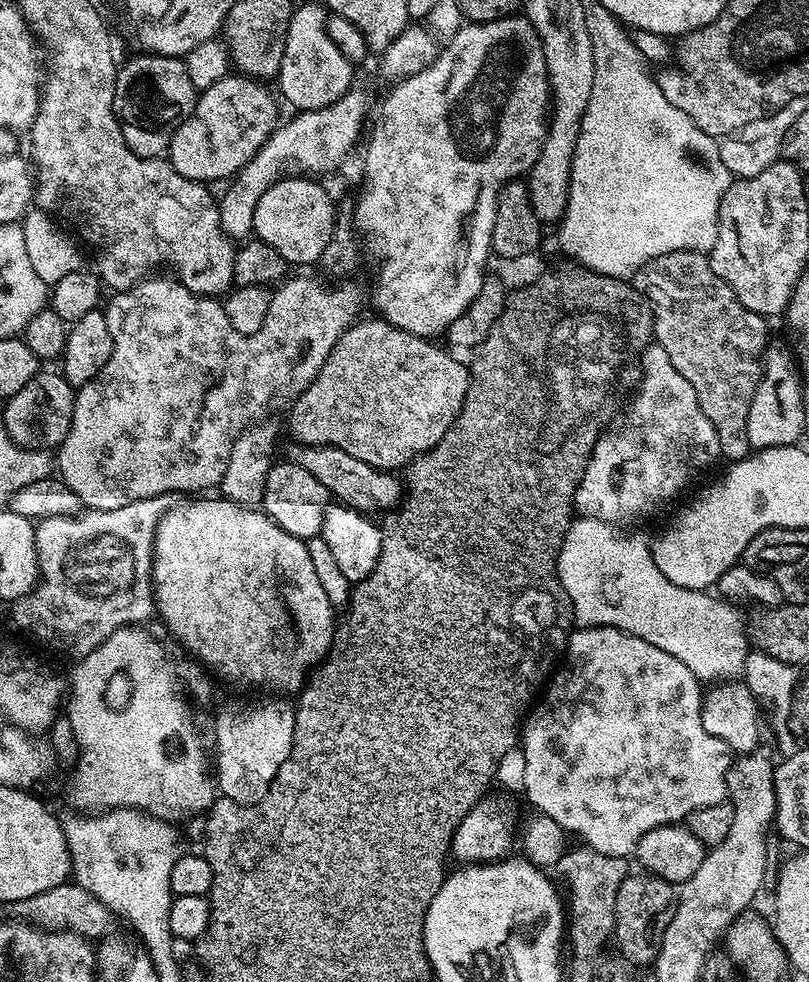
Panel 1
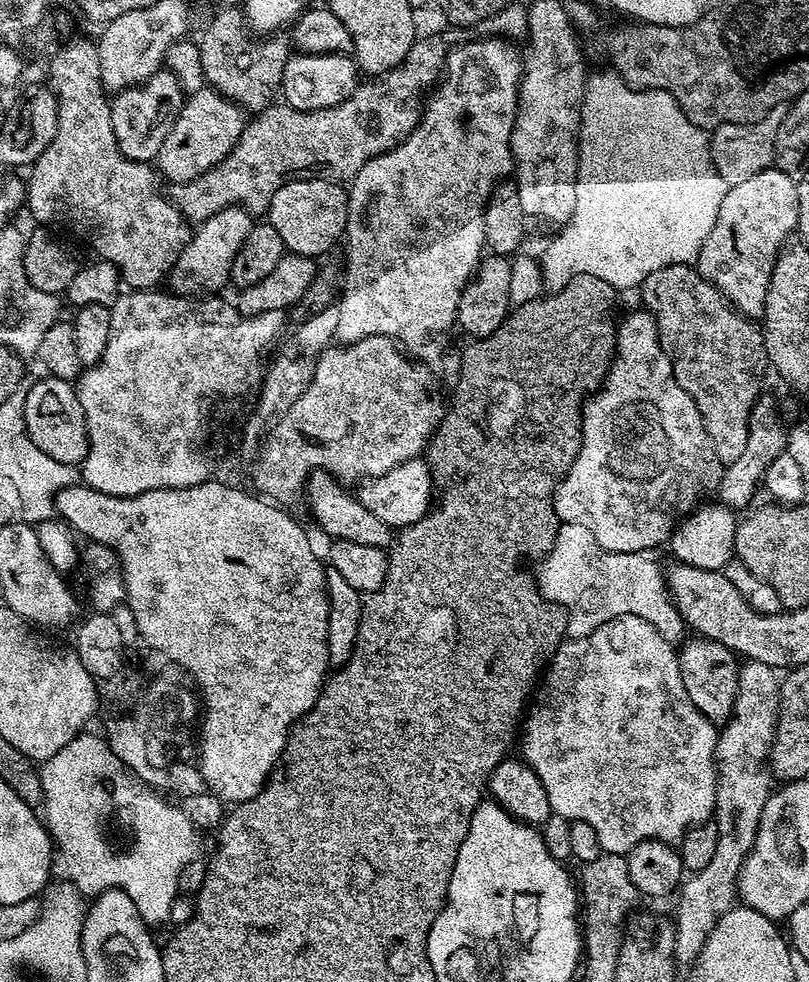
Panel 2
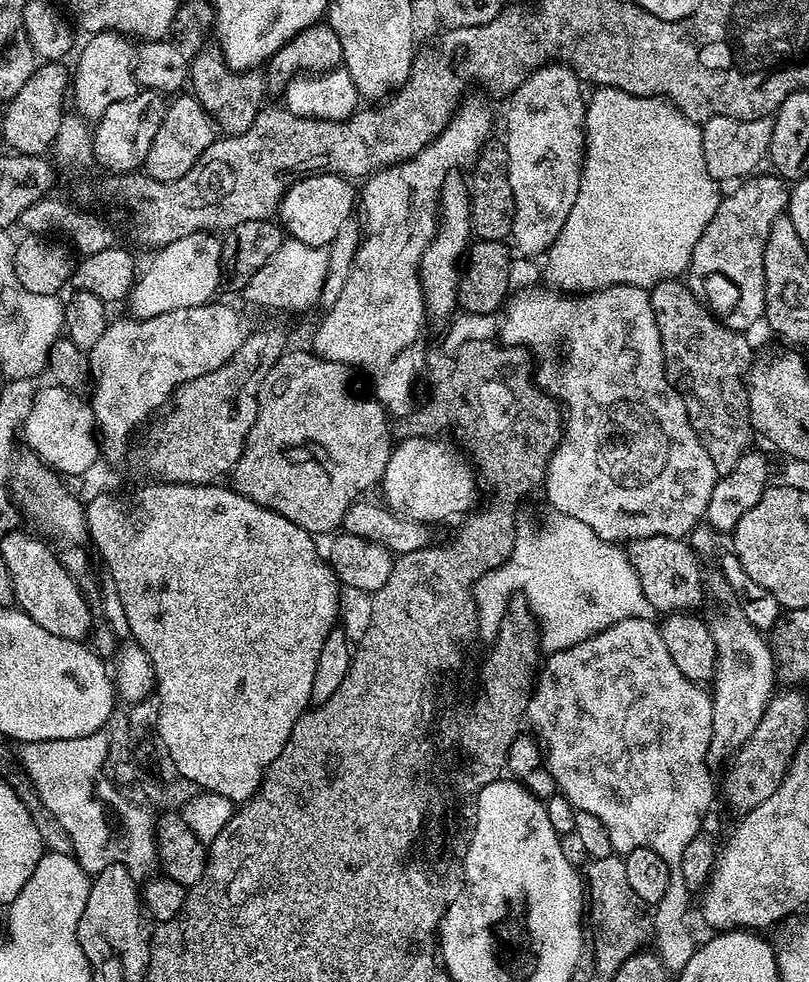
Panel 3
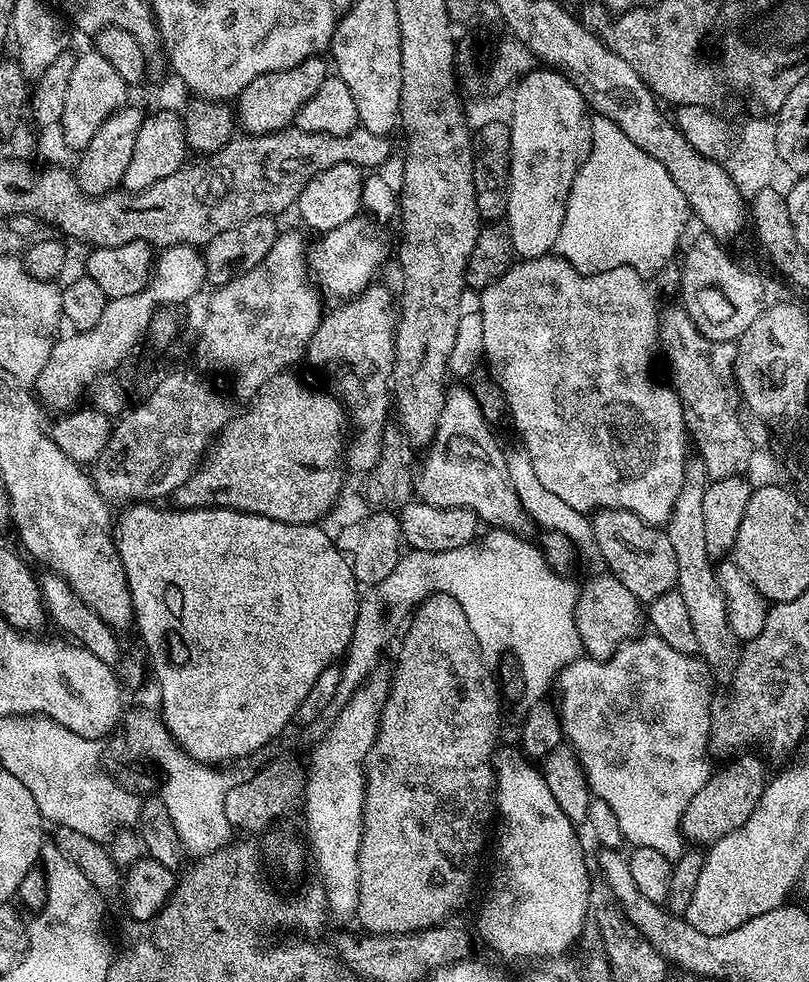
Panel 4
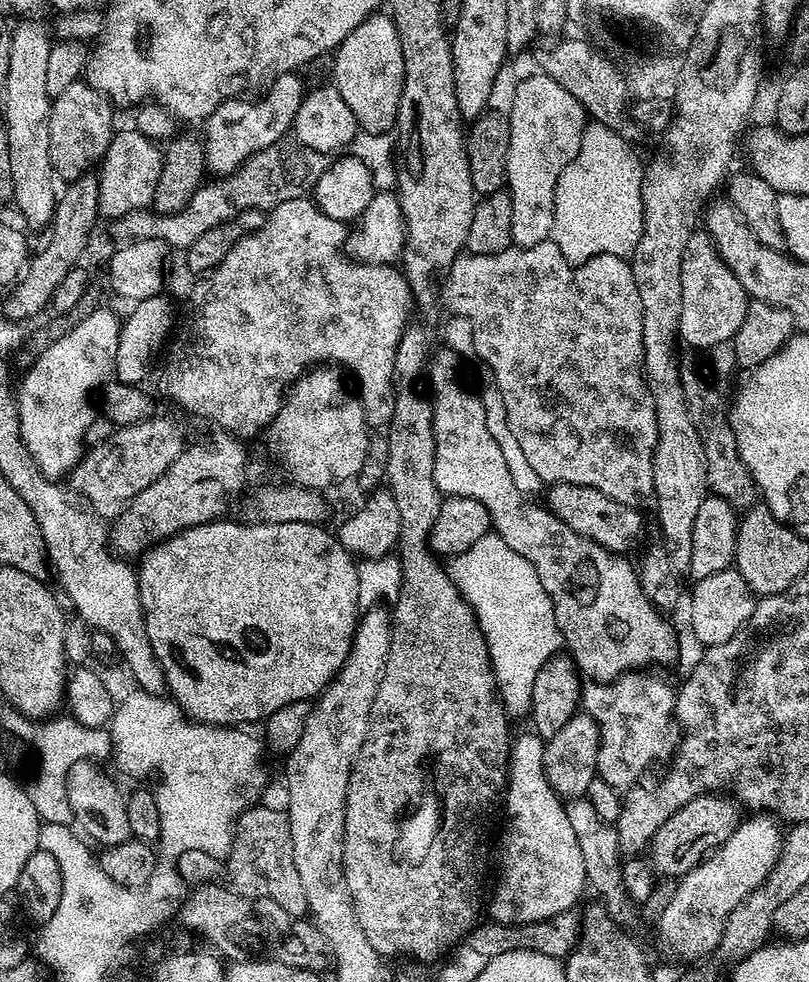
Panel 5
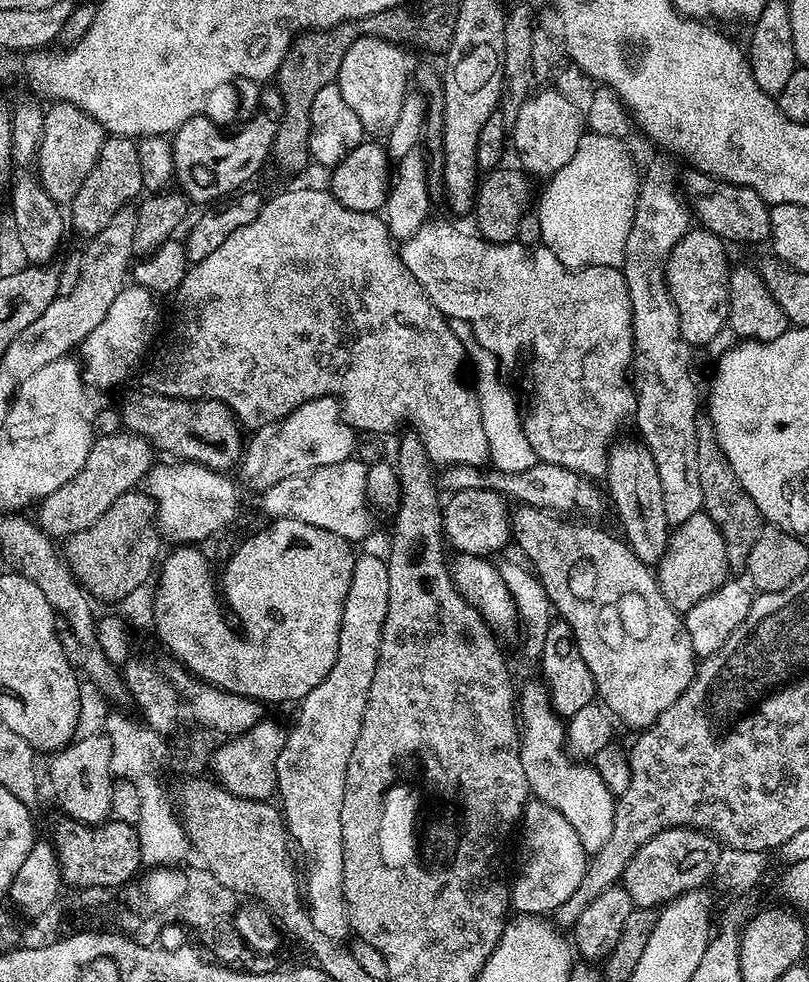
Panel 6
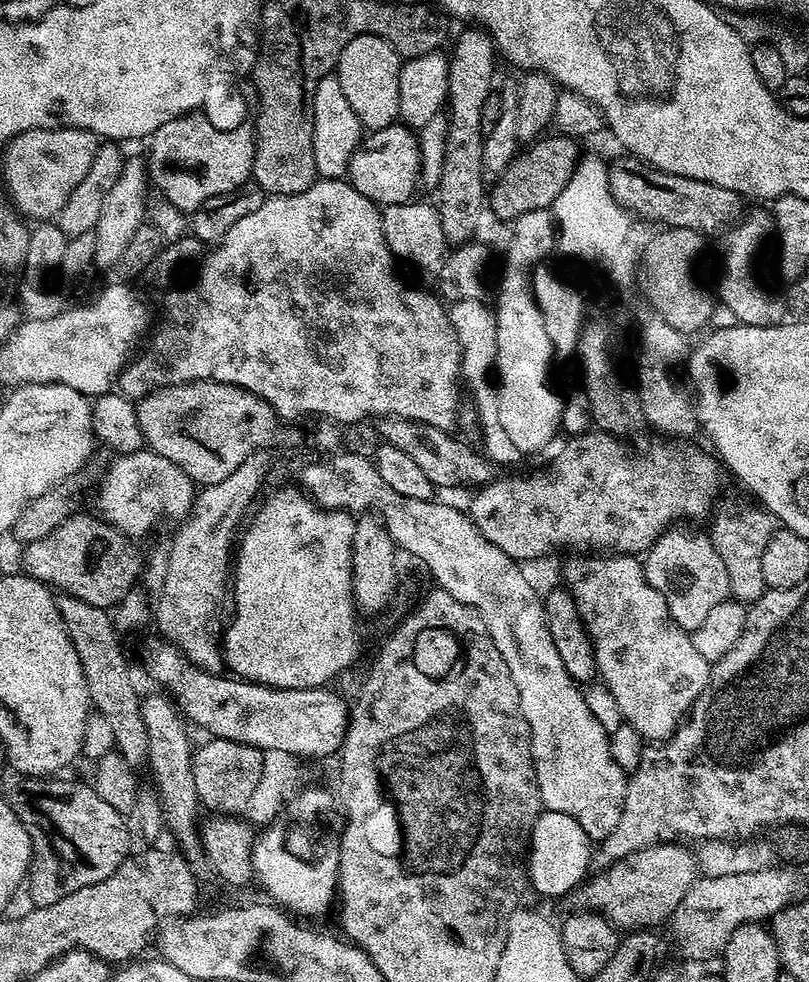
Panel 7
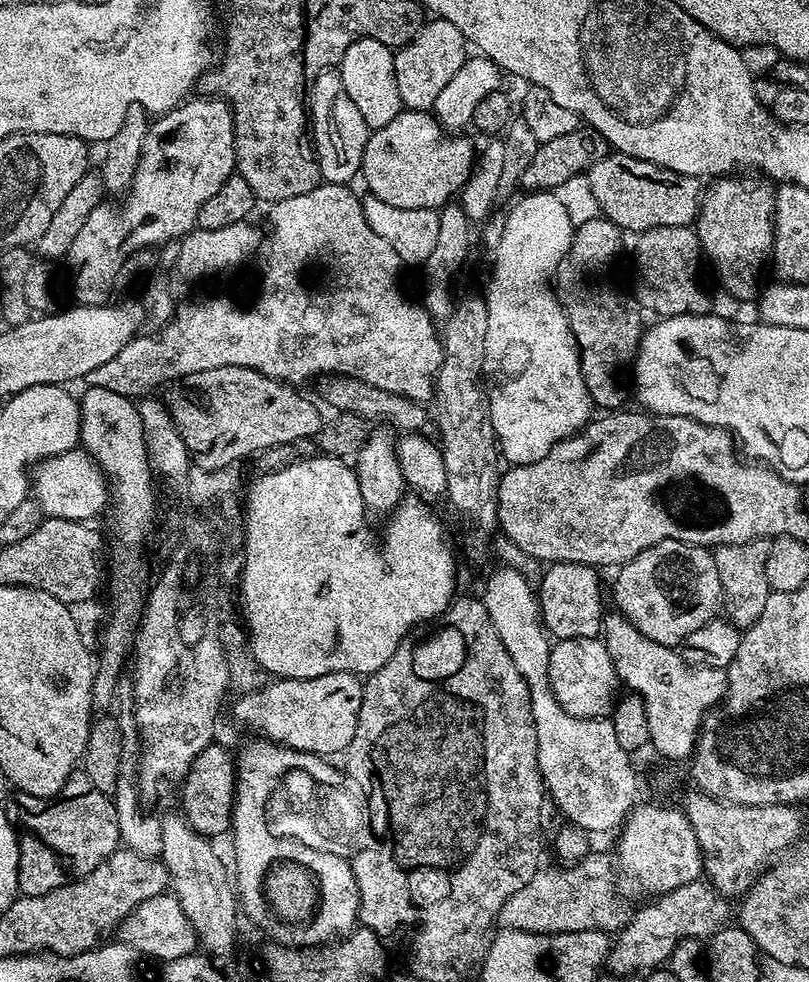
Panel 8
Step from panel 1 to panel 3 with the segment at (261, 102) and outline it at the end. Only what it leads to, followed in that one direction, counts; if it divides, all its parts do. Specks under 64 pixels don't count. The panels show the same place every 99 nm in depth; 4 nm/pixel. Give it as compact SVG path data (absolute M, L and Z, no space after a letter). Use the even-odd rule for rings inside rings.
M180 94L169 103L166 118L154 136L154 146L146 158L143 171L154 180L170 182L182 178L198 162L200 155L218 139L218 125L208 111L191 94Z

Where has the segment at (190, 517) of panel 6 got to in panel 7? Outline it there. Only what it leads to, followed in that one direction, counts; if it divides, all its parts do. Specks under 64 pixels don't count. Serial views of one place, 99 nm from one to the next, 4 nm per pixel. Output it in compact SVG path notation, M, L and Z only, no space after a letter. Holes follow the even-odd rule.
M151 450L126 452L115 457L116 461L104 472L104 481L96 492L95 511L119 532L133 538L144 536L164 515L180 522L192 511L198 491L197 485L170 458Z

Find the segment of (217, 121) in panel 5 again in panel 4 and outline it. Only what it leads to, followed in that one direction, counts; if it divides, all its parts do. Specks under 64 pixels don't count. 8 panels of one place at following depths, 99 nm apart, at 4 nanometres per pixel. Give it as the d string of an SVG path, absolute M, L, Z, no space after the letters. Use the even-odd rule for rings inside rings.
M320 54L306 58L298 62L298 66L290 66L286 70L258 74L258 78L254 78L254 82L250 82L250 86L243 88L240 95L235 97L234 113L239 127L244 127L245 133L254 136L289 127L295 121L298 110L302 110L302 106L314 98L314 93L322 87L322 82L326 82L328 75L329 61Z

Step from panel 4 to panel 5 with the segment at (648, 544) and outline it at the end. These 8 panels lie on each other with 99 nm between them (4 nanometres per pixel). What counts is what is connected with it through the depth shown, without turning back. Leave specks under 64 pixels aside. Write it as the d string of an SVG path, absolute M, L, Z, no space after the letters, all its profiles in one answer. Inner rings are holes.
M553 484L547 491L546 506L559 520L566 522L574 534L582 534L582 538L590 538L598 542L598 546L617 554L629 554L636 547L641 547L640 535L644 532L644 522L633 505L618 502L602 494L602 490L594 490L590 486Z

